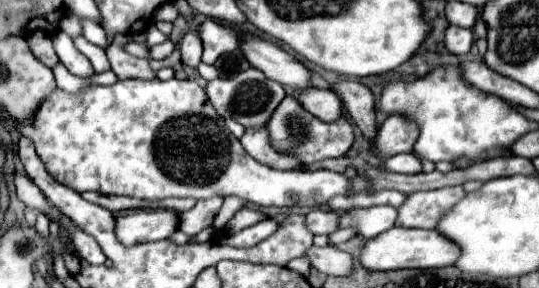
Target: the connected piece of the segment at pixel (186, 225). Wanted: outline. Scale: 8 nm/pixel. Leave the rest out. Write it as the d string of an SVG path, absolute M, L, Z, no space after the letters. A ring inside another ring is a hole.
M221 196L199 200L191 210L181 212L181 226L179 226L179 230L183 230L189 236L195 236L201 230L213 226L213 220L215 220L221 204L223 204Z

